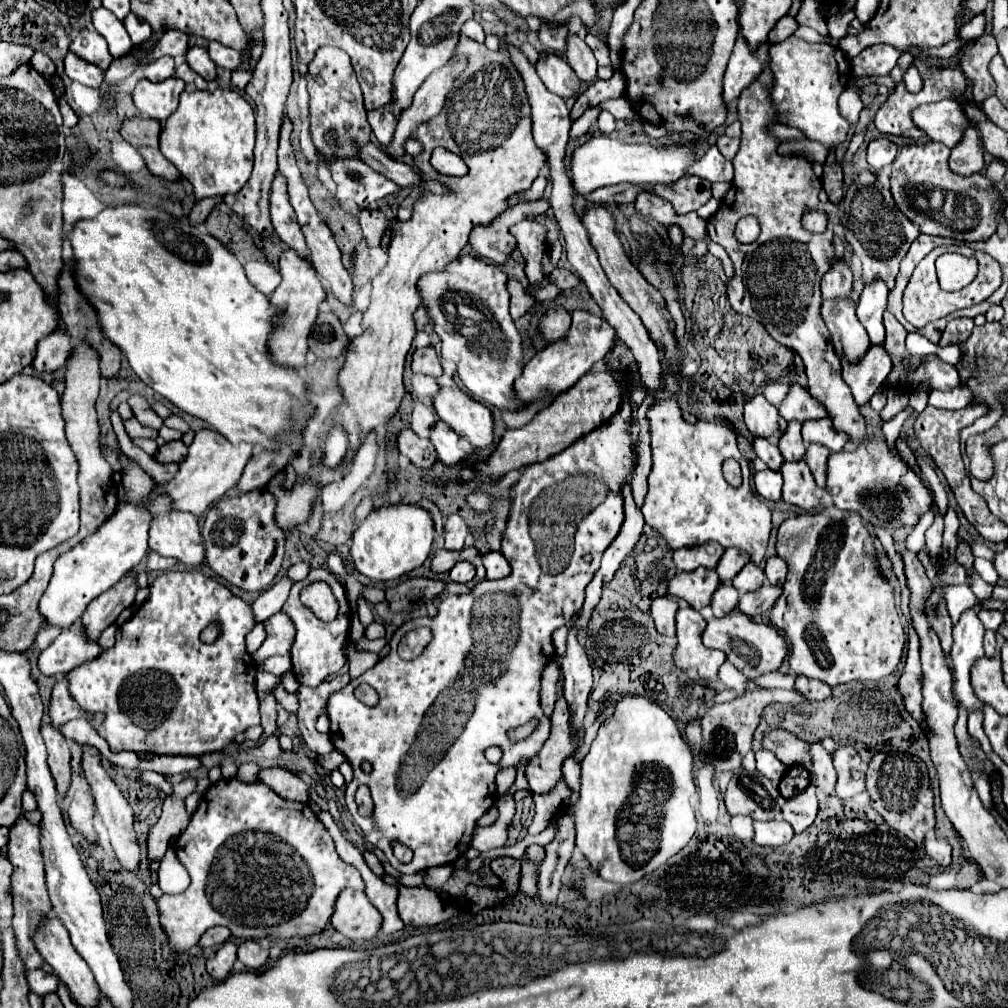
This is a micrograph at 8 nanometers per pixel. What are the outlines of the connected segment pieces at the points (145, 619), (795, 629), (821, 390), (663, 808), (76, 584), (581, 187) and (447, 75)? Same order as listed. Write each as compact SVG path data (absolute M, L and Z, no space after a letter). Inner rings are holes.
M166 572L162 576L158 576L154 580L154 584L150 586L150 596L148 600L132 614L132 618L128 622L124 622L118 630L116 630L116 644L108 650L104 650L98 658L82 664L80 668L72 670L68 674L70 680L70 694L72 698L82 706L82 710L88 712L102 712L106 716L104 724L100 726L98 734L110 744L112 752L146 752L146 754L166 754L166 756L176 756L176 754L188 754L188 756L200 756L206 752L216 752L226 748L236 734L242 734L248 726L260 724L260 712L258 712L258 694L256 694L256 662L252 660L252 656L246 652L244 646L244 636L252 630L254 626L254 614L252 608L238 598L236 594L232 594L226 586L222 586L220 582L206 578L202 572ZM210 622L218 622L222 626L222 634L216 642L212 644L204 644L200 640L200 632L210 624Z
M830 506L788 518L778 528L776 554L788 564L788 576L780 600L772 606L768 620L788 640L790 670L794 674L816 678L828 686L852 680L878 682L890 676L902 660L906 634L896 612L894 586L890 576L878 564L872 534L866 522L860 520L860 514Z
M764 68L760 78L756 78L750 84L750 88L744 88L744 92L738 98L738 120L742 122L742 144L732 160L734 180L732 180L732 188L726 192L724 200L720 202L718 212L708 220L706 230L708 230L710 240L720 244L728 252L728 256L734 264L734 276L726 284L730 306L738 314L744 314L744 316L758 320L776 342L780 342L780 344L784 344L800 354L800 358L806 366L808 392L816 400L820 400L820 404L824 404L830 420L834 422L834 426L838 430L842 430L848 436L848 442L854 446L860 446L868 438L864 416L862 416L858 404L852 400L848 386L842 380L840 358L836 356L836 350L832 350L832 340L828 336L828 328L824 326L824 320L822 320L820 310L818 310L820 308L820 278L828 270L828 260L834 258L834 248L832 248L834 232L832 232L832 228L838 222L836 208L826 206L818 200L818 194L822 190L822 182L820 182L820 178L816 178L816 174L812 170L812 160L808 160L806 156L794 156L794 154L782 156L778 152L782 140L768 132L770 126L778 124L776 108L772 108L772 102L768 100L768 88L772 88L772 70ZM806 210L824 210L828 214L828 226L822 234L808 234L808 230L802 224L802 216ZM744 216L756 216L758 224L760 224L760 236L752 244L740 244L734 236L736 224Z
M624 696L618 704L616 704L616 712L612 718L608 718L600 730L598 736L594 738L590 752L584 756L582 764L580 764L580 790L578 790L578 800L570 802L566 812L572 812L572 818L576 820L576 848L580 848L580 852L590 860L592 868L596 870L598 876L602 876L604 880L610 882L618 882L618 884L632 884L636 880L640 880L642 876L646 876L646 872L652 872L648 866L650 862L656 862L656 868L662 866L668 858L672 858L676 852L680 852L690 838L696 832L696 816L694 816L694 804L692 798L696 796L696 786L694 786L694 752L692 746L684 740L684 736L680 734L674 718L660 708L656 702L644 698L644 696Z
M120 504L116 512L84 542L80 542L70 552L62 554L54 564L52 580L40 598L38 612L44 618L42 630L62 628L68 630L86 610L86 606L98 598L102 592L112 588L120 578L134 570L148 552L148 524L150 514L144 506Z
M594 136L586 144L580 144L570 158L570 182L576 194L586 196L602 186L614 186L622 182L630 184L674 184L682 178L684 168L696 160L692 144L672 144L666 148L654 148L650 144L624 144L608 136Z
M454 54L446 66L434 70L426 78L426 82L414 94L412 104L406 110L402 110L402 114L400 114L392 144L388 144L388 148L386 148L386 154L390 158L396 160L396 158L404 156L406 154L404 144L408 138L412 138L412 132L424 120L430 120L432 116L436 116L440 112L440 108L444 108L444 100L446 100L448 92L452 90L454 78L458 74L462 74L464 68L466 68L466 56Z

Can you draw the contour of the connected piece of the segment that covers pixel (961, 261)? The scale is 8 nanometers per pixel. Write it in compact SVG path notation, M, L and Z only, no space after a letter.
M946 252L935 262L938 281L942 290L955 292L966 287L978 273L978 262L956 252Z

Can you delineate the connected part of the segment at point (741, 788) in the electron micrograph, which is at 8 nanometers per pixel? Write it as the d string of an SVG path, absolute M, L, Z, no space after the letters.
M744 768L732 774L722 800L730 816L746 814L752 820L778 820L784 804L778 788L766 776Z

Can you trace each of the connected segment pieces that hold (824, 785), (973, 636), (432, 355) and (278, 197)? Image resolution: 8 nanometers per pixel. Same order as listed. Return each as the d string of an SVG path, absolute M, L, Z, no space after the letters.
M810 742L810 756L816 774L816 784L824 794L834 794L836 770L832 766L832 756L822 748L820 742Z
M978 608L966 610L958 624L952 628L952 666L954 666L954 694L960 700L960 704L966 708L966 712L984 712L984 704L976 698L972 686L970 686L970 670L984 656L982 650L982 638L984 638L984 626L978 620Z
M432 346L416 350L412 354L412 372L420 372L420 374L428 374L428 376L440 376L442 364L440 364L438 352Z
M276 174L272 182L272 194L270 194L270 216L272 216L272 226L280 240L292 248L296 254L308 258L308 248L304 244L304 236L300 232L300 226L296 222L296 216L292 212L292 206L286 196L286 182L280 174Z

